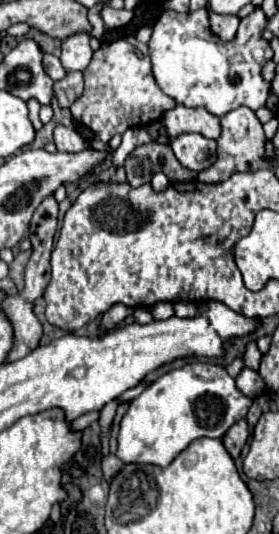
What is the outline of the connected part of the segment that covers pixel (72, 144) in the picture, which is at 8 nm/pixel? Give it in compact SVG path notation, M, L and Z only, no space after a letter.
M63 125L55 127L55 145L57 145L57 151L65 151L65 153L79 153L87 149L81 135L75 129L63 127Z

